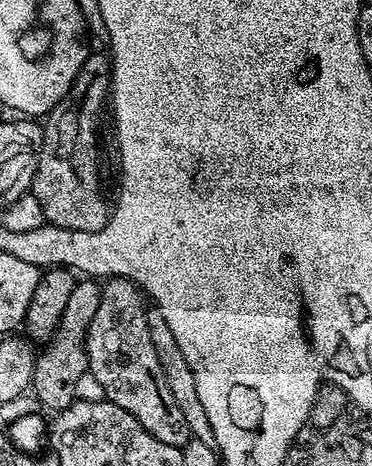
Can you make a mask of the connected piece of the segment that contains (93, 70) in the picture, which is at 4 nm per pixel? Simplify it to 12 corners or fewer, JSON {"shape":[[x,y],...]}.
{"shape":[[89,53],[46,116],[30,178],[45,223],[99,232],[96,121],[109,55]]}

